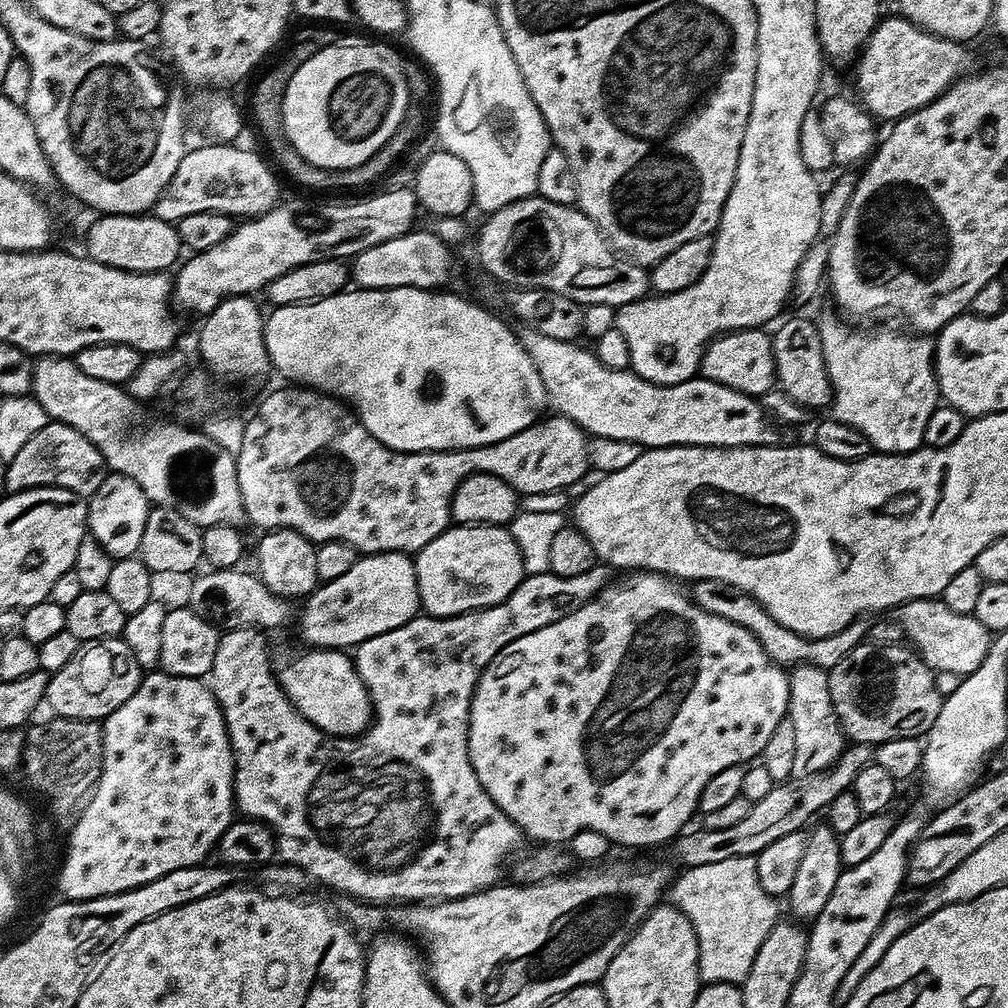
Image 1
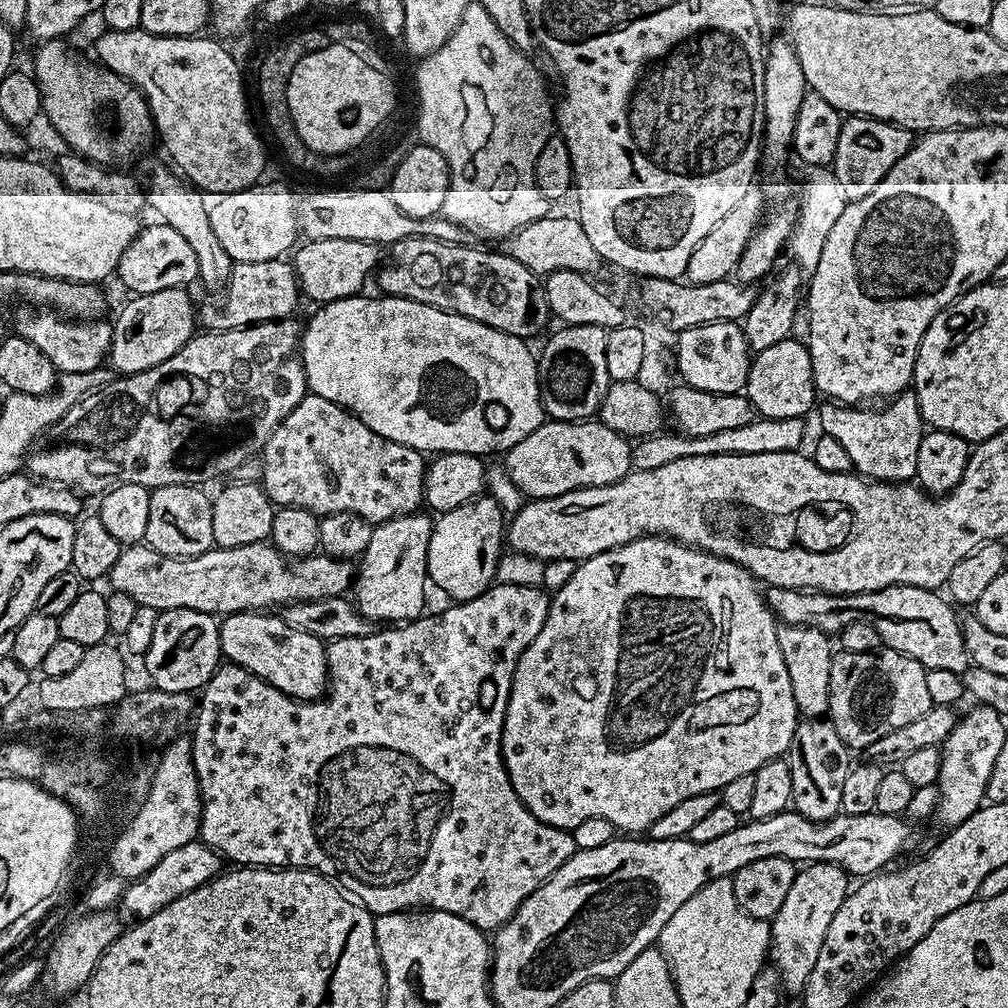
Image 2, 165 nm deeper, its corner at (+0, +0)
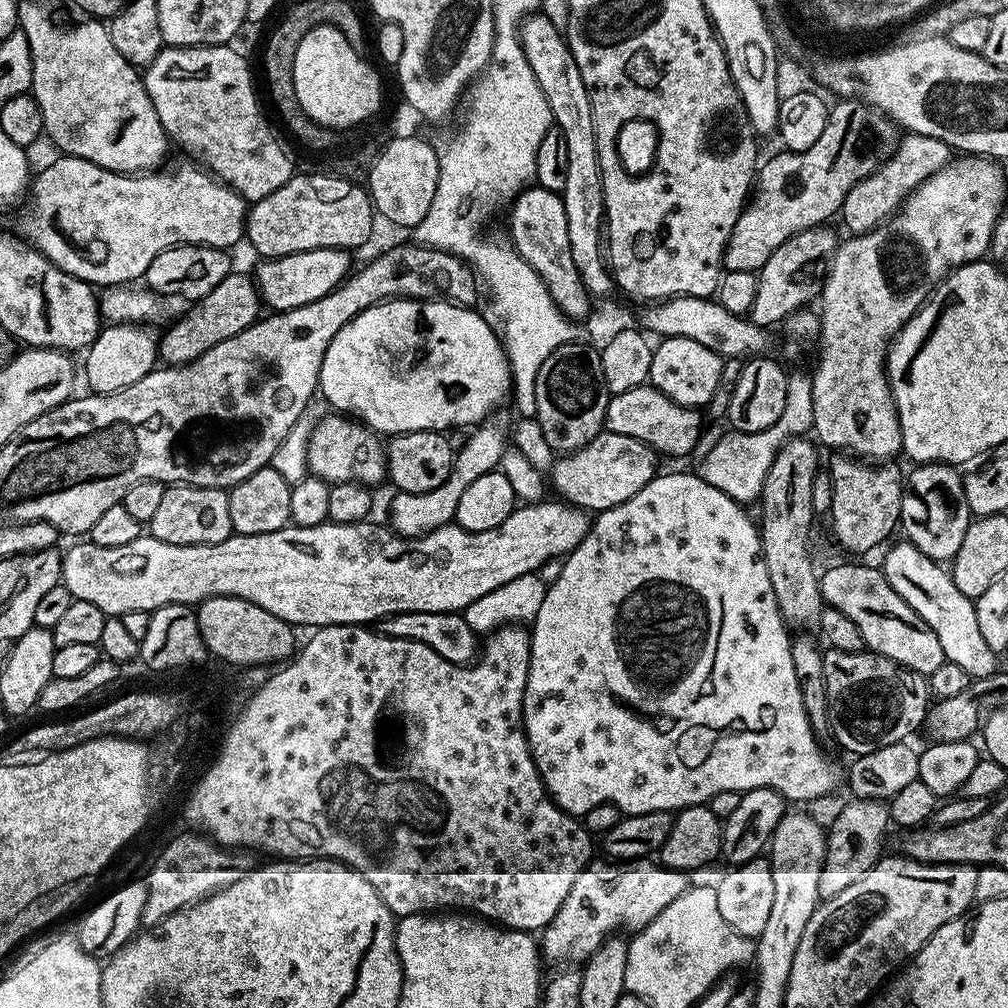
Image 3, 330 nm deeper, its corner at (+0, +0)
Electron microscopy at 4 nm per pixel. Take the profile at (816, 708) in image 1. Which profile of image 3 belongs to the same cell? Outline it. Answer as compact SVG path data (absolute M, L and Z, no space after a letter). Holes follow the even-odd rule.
M787 440L778 450L766 474L759 499L759 503L764 504L764 509L758 515L758 527L766 574L770 574L770 586L774 586L780 617L784 619L785 625L793 629L796 627L796 630L815 629L826 607L824 595L820 593L818 568L812 565L812 552L808 549L808 527L814 519L810 490L814 487L814 478L821 467L820 456L816 453L817 445L809 440Z

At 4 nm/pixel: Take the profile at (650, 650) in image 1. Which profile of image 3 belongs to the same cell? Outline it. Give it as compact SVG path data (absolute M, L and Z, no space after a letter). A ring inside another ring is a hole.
M695 471L692 472L664 472L652 477L634 498L626 498L618 506L606 509L605 512L595 513L591 521L586 538L573 552L569 552L561 566L561 573L553 584L547 585L542 606L538 606L536 619L531 621L530 631L532 634L532 653L530 654L530 670L528 671L528 681L524 691L524 733L528 739L528 745L532 751L532 757L536 763L538 774L542 778L544 788L548 795L552 797L558 807L564 812L569 812L571 816L582 818L594 806L599 804L613 804L618 806L618 810L624 816L637 816L638 814L650 814L651 812L672 812L681 808L688 808L692 804L708 804L714 794L722 794L722 790L734 790L738 793L746 793L755 788L773 788L784 797L785 801L792 800L820 800L823 796L828 796L836 788L836 783L841 783L842 772L835 768L830 761L824 757L821 741L816 739L812 732L812 727L806 714L804 699L798 686L798 678L794 678L794 658L790 658L789 629L786 627L784 619L780 617L778 602L774 598L774 586L770 586L770 574L766 574L766 562L764 561L764 551L760 541L760 529L757 521L748 517L749 509L745 505L739 504L734 498L722 494L718 486L710 486Z

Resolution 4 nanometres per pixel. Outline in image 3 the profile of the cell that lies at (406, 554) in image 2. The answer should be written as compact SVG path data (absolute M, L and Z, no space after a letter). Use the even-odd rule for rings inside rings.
M493 414L481 420L467 433L463 446L455 453L452 461L452 473L438 490L430 490L422 494L396 492L392 505L388 508L388 520L392 531L405 538L425 536L428 532L438 530L444 524L453 523L458 510L458 498L466 491L466 486L474 482L474 478L482 478L482 474L497 471L505 448L510 444L510 420L501 414Z

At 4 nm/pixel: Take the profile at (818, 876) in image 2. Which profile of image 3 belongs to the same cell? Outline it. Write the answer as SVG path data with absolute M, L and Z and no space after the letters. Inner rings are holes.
M855 798L849 801L849 804L837 814L832 828L830 824L826 832L828 845L824 851L822 878L818 880L818 890L824 898L842 894L846 886L858 882L858 878L862 878L866 870L870 870L881 860L882 853L885 851L883 850L884 835L887 834L888 828L890 829L887 803L883 800Z

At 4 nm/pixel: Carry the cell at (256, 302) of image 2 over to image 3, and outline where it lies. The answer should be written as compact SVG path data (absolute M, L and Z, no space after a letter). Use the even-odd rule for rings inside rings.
M233 270L226 278L222 278L222 282L218 282L218 286L214 286L214 290L210 290L210 294L206 294L189 308L192 309L173 328L166 329L164 336L162 332L159 337L158 356L165 365L189 364L206 354L206 350L210 350L218 342L234 338L234 334L256 323L261 315L262 301L253 277L243 276L239 270Z

